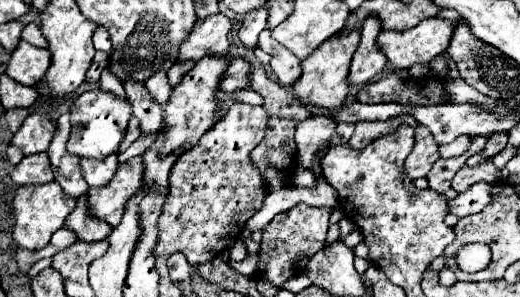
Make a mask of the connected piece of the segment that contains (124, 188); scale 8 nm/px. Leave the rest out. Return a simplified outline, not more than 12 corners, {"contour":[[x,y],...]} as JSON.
{"contour":[[143,158],[119,164],[113,180],[89,188],[91,216],[117,226],[139,192]]}

